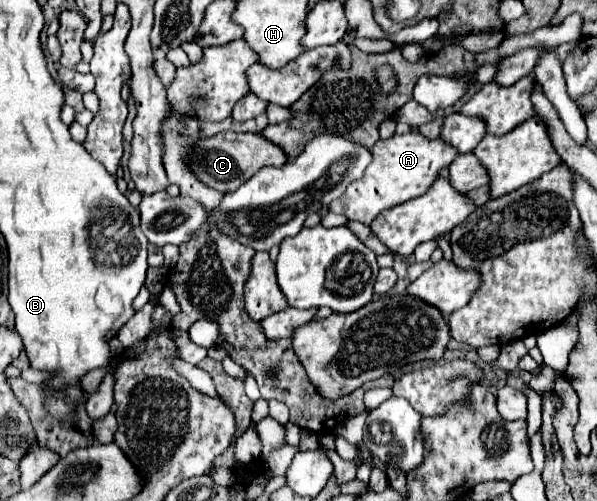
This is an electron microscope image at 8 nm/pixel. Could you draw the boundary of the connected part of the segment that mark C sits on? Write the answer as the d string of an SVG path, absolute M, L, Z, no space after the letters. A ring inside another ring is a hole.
M223 131L213 137L203 137L197 147L193 147L189 159L189 169L201 179L201 183L207 183L207 187L217 189L221 193L237 191L247 179L251 179L261 167L273 165L281 167L287 163L287 157L283 151L269 143L261 133L235 133L235 131Z

